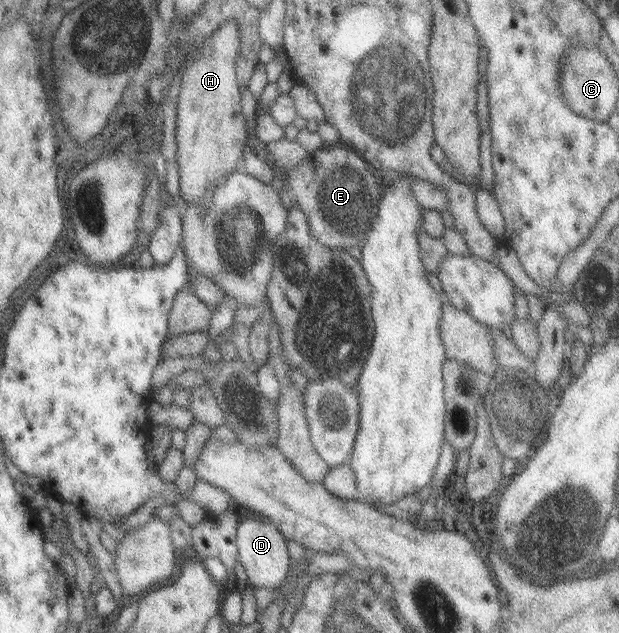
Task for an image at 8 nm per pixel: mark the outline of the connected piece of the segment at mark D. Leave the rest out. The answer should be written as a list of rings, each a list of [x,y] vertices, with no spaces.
[[[241,513],[236,527],[236,552],[236,560],[243,566],[247,586],[251,589],[265,588],[275,592],[283,584],[290,565],[286,539],[271,522]]]

